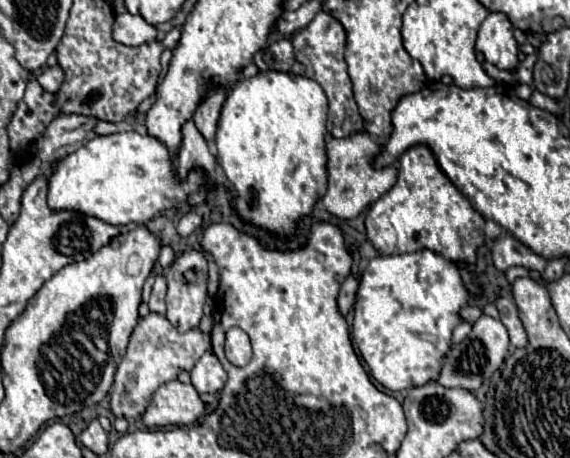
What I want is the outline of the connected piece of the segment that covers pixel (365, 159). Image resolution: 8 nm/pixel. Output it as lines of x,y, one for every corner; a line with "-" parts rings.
356,132
346,138
332,138
326,144
328,150
328,192
324,194
322,202
326,210
338,218
356,218
362,210
366,210
380,194
388,192
396,178
398,168
374,168
374,158
380,154
380,144
376,144
368,132

